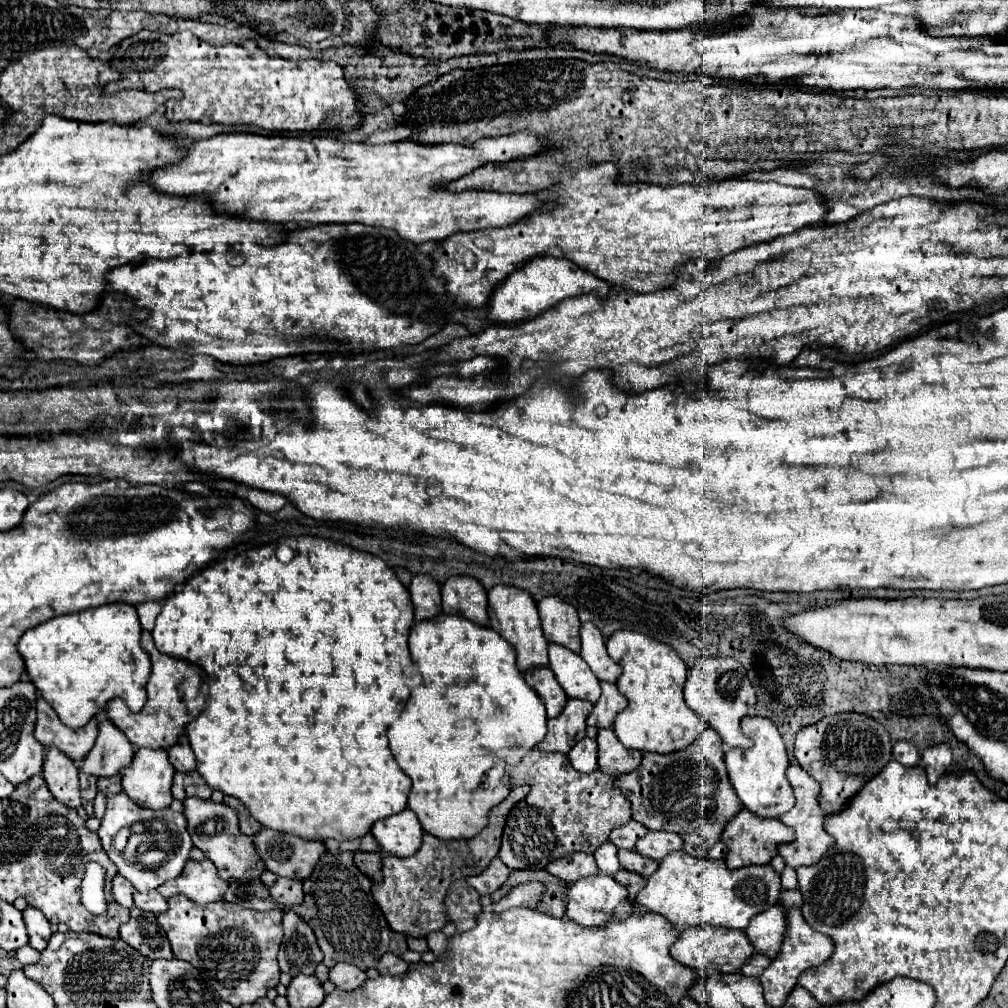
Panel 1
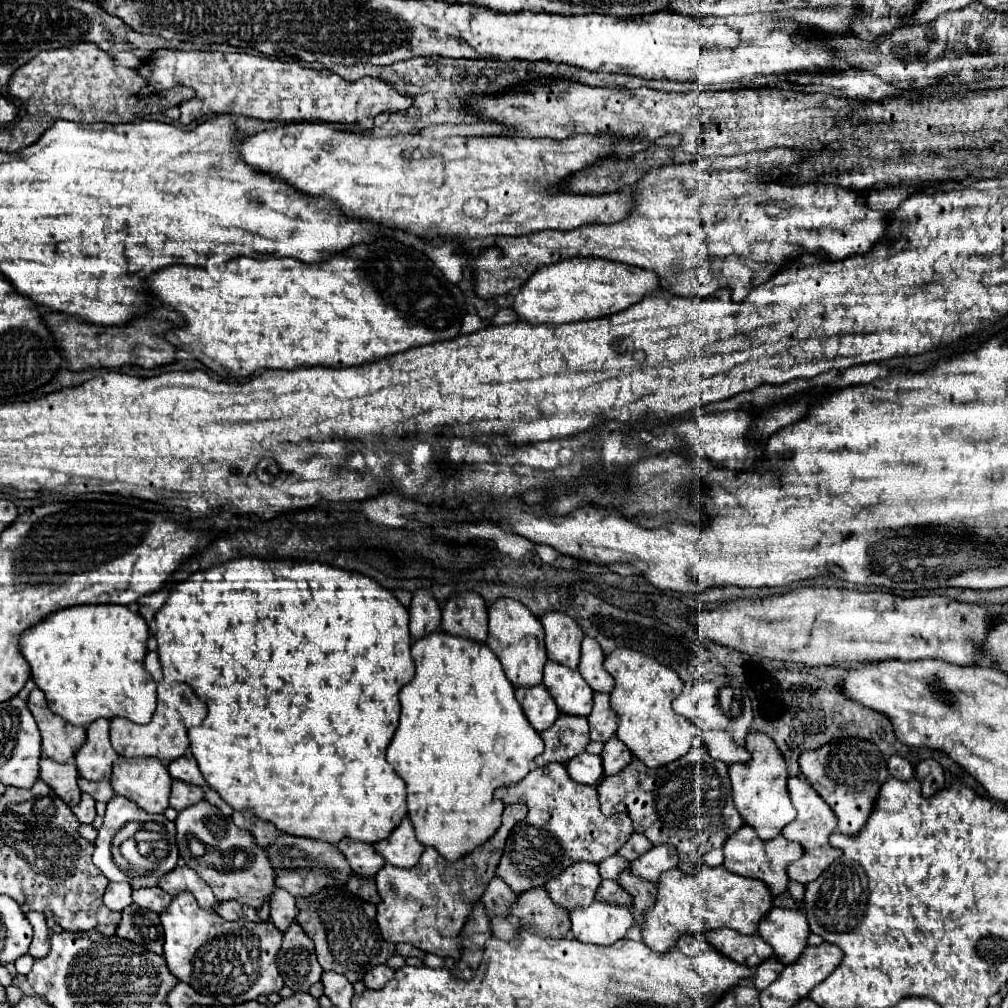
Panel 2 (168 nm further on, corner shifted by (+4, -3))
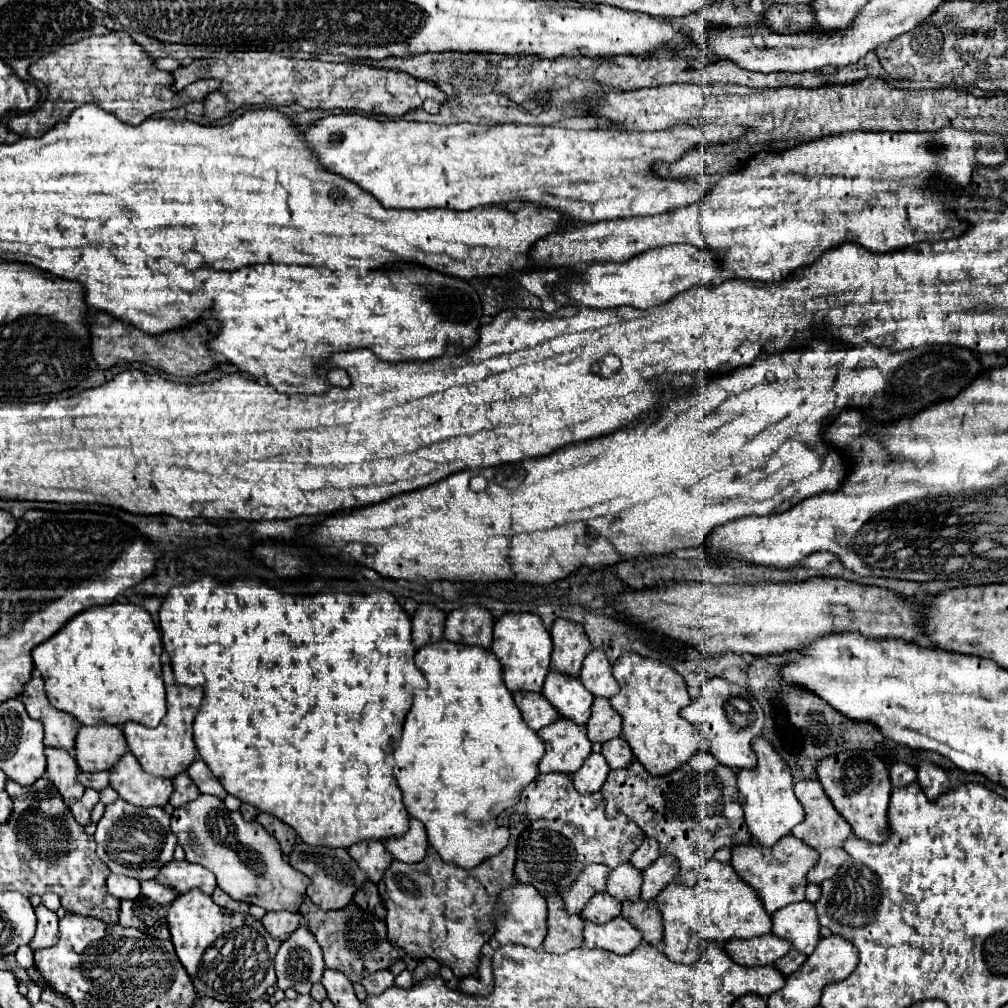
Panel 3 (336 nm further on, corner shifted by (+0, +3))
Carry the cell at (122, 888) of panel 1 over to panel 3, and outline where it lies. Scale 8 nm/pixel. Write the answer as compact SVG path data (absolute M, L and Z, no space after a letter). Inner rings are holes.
M110 875L108 891L118 899L134 899L140 895L140 881L124 875Z

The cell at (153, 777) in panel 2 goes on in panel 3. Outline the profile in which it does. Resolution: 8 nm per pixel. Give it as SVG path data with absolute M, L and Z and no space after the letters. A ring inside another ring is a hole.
M128 751L110 769L110 787L128 803L140 807L164 807L174 791L170 779L146 773Z

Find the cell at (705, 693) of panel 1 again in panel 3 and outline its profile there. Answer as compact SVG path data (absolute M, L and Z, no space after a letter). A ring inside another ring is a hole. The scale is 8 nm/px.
M714 677L712 681L704 683L700 697L692 699L690 705L680 711L680 717L698 729L698 733L710 743L710 753L722 765L728 765L732 769L756 767L756 753L752 751L750 743L762 733L764 713L744 687Z

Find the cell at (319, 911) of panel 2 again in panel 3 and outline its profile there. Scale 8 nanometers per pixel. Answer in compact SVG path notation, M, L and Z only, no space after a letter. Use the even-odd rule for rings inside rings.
M306 897L304 903L300 905L300 913L306 919L310 933L316 937L318 945L322 947L324 967L342 971L352 983L358 983L366 975L376 973L380 969L388 969L394 961L402 959L402 955L404 955L404 951L400 947L394 947L388 941L384 921L376 919L370 913L360 911L354 903L350 903L342 911L322 911L318 905L314 905Z

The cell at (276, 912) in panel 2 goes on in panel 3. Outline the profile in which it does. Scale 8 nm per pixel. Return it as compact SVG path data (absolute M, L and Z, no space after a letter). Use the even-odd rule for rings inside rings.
M282 911L282 913L268 913L262 917L262 925L266 927L266 931L278 939L278 941L286 941L300 925L302 915L300 913L290 913L290 911Z

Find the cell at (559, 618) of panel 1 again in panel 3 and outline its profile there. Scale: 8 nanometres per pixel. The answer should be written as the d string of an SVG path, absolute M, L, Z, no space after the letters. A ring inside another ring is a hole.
M558 619L550 629L554 651L552 669L568 677L580 677L580 667L584 657L592 651L592 645L578 623Z

